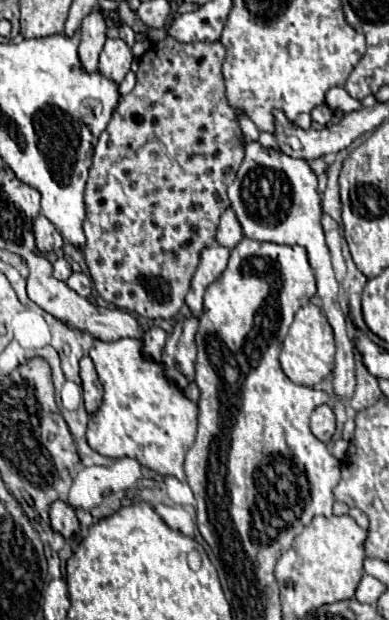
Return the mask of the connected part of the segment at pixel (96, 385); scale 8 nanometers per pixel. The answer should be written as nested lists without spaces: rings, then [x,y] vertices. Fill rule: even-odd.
[[[89,357],[81,359],[81,379],[83,379],[83,399],[85,399],[85,409],[89,415],[93,415],[101,403],[103,403],[103,387],[97,379],[95,367]]]

